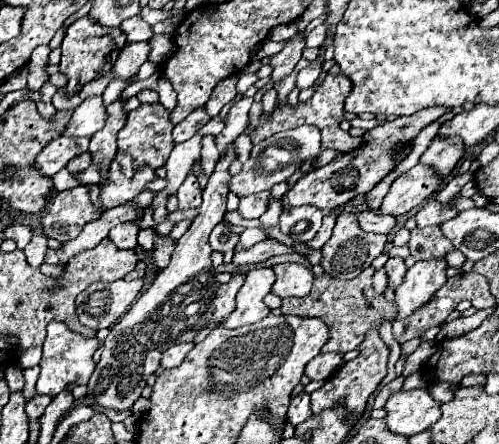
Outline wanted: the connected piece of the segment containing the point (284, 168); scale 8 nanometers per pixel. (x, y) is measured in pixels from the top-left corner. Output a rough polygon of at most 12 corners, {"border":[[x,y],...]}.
{"border":[[312,125],[276,133],[254,145],[228,181],[238,197],[286,181],[320,153]]}

